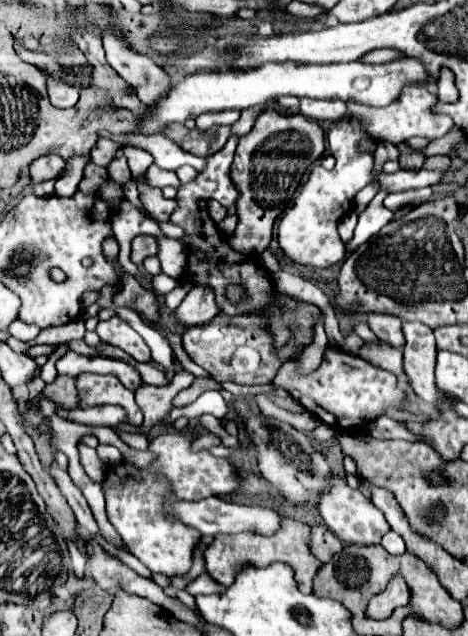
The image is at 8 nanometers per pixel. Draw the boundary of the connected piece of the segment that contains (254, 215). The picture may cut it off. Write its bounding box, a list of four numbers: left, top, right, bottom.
[228,109,324,257]

